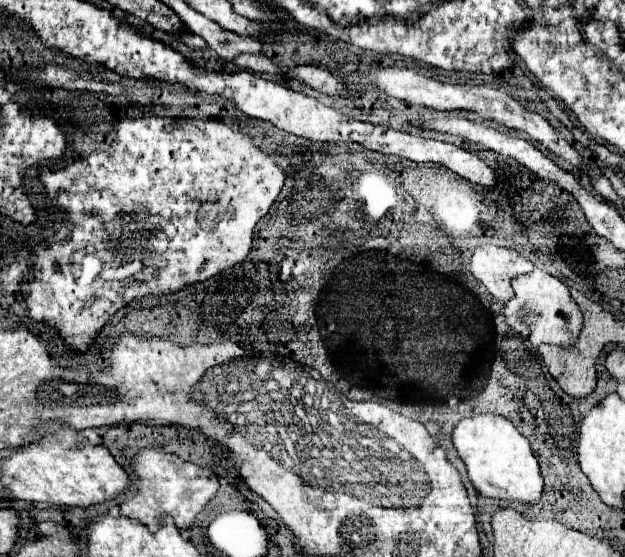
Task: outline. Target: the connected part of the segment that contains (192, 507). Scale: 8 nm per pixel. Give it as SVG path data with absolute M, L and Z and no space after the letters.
M143 450L133 458L131 468L139 476L139 488L127 502L121 504L121 514L147 526L149 532L157 532L163 526L163 516L171 516L177 528L191 528L197 522L197 516L219 490L219 476L211 468L183 462L173 454Z

